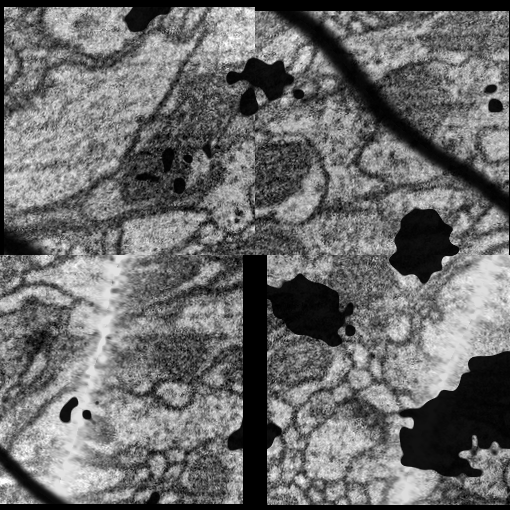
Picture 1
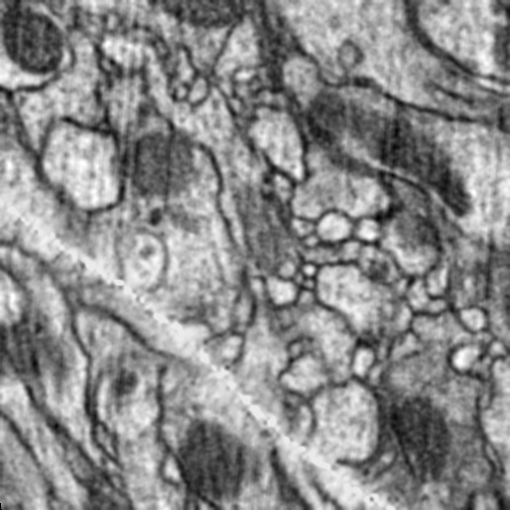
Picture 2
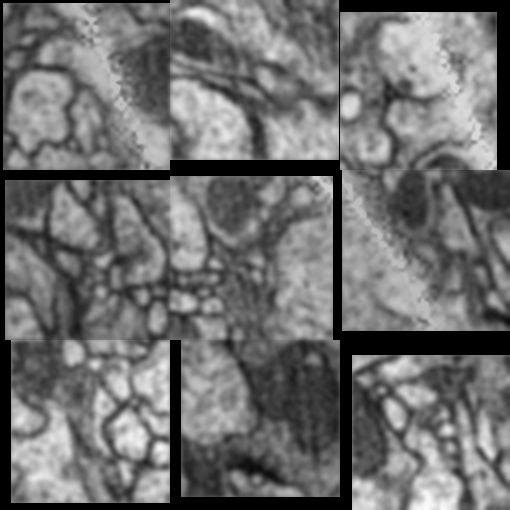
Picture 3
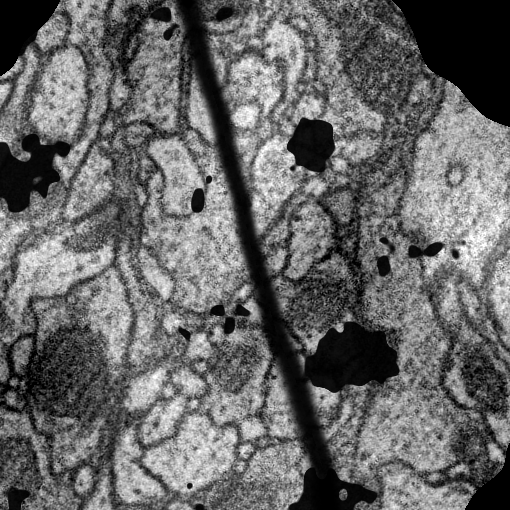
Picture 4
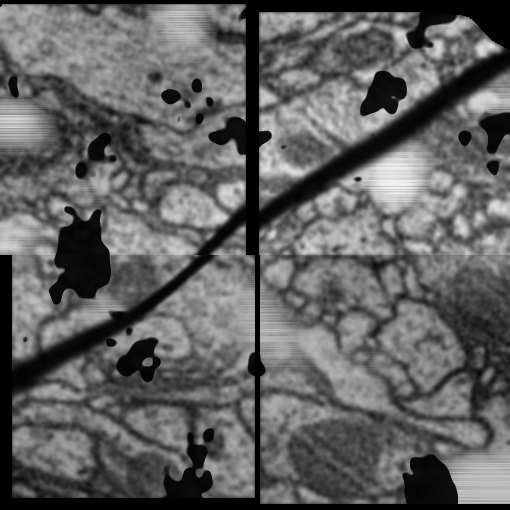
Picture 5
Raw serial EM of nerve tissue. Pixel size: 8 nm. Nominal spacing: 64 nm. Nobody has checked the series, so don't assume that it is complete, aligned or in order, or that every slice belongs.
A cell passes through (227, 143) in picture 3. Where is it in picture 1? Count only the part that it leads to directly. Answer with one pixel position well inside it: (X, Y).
(104, 14)

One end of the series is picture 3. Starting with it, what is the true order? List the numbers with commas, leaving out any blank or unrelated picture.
3, 4, 5, 2, 1

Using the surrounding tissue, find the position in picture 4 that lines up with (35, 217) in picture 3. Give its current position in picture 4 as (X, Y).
(334, 266)

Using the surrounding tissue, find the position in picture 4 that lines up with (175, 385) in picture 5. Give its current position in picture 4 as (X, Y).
(132, 207)

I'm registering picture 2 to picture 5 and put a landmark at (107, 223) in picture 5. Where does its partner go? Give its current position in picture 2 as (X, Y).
(205, 101)

